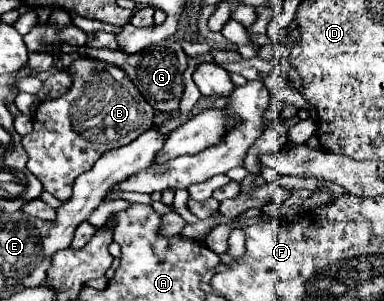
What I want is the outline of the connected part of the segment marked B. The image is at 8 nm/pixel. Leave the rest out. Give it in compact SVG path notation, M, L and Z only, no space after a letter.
M82 56L72 60L66 72L72 78L70 90L58 98L42 100L32 116L34 130L22 138L22 146L28 154L28 168L34 172L34 176L38 176L44 192L50 192L62 202L70 200L76 176L90 170L104 152L126 146L128 142L150 130L150 126L154 124L154 108L142 98L142 94L138 94L138 88L134 88L130 76L120 66L110 66L108 62L102 62L98 58Z

